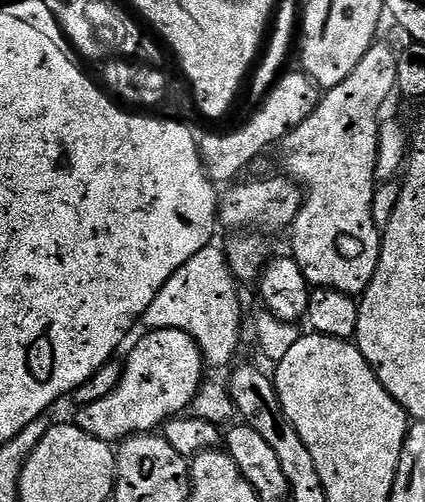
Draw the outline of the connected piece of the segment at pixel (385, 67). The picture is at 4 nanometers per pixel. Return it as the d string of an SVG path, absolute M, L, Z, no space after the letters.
M374 43L367 55L363 55L359 67L355 67L355 71L351 71L351 75L347 75L343 83L328 90L322 96L315 112L303 119L303 123L291 130L279 145L279 150L281 149L282 155L285 156L284 172L307 190L301 202L301 210L291 226L291 256L299 263L310 286L318 289L334 289L350 295L364 294L379 267L383 233L372 215L375 190L373 184L376 179L376 159L382 126L382 122L377 121L377 112L397 89L399 64L399 57L393 54L392 47L381 44Z

